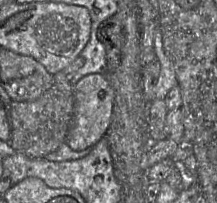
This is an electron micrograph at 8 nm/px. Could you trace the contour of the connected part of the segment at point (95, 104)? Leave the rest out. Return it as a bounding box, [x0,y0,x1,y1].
[65,73,113,151]

